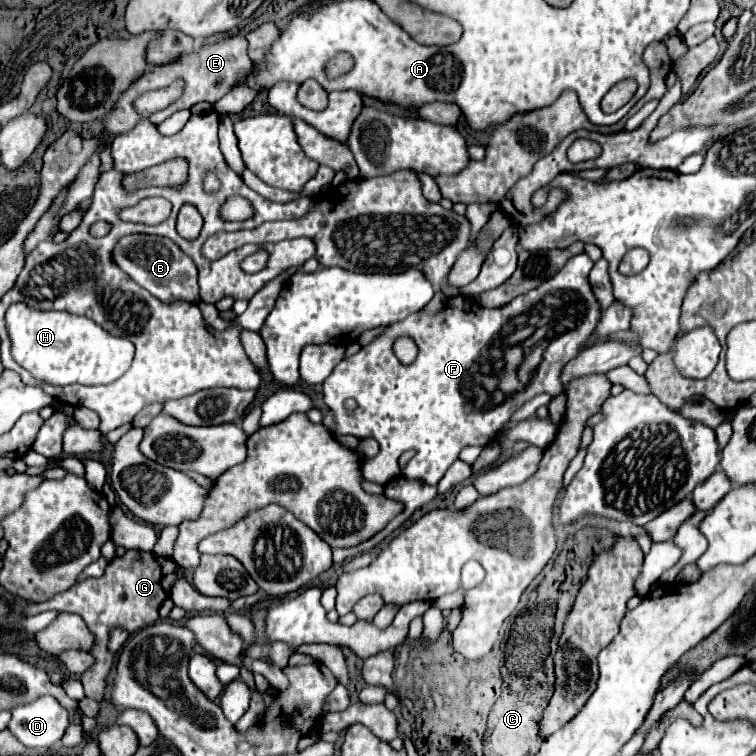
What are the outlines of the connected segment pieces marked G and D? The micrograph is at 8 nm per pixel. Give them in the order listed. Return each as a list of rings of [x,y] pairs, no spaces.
[[[128,551],[124,557],[116,557],[108,563],[106,573],[102,577],[88,577],[84,581],[74,583],[68,591],[56,593],[52,599],[42,603],[28,603],[20,615],[32,617],[42,611],[68,611],[80,615],[90,633],[94,635],[94,645],[90,655],[94,657],[94,665],[82,673],[82,685],[86,689],[86,697],[102,701],[106,689],[106,677],[112,669],[114,655],[108,653],[108,631],[112,627],[124,627],[126,631],[134,633],[144,625],[152,625],[158,621],[158,609],[162,601],[170,595],[172,583],[182,575],[182,569],[168,557],[158,557],[154,553],[144,551]]]
[[[50,695],[12,709],[8,731],[30,749],[48,749],[62,739],[68,727],[68,711]]]

